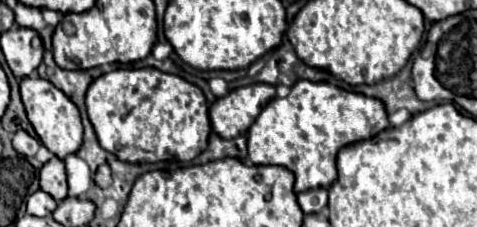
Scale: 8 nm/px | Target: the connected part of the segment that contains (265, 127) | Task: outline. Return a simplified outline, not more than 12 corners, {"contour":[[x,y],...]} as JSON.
{"contour":[[296,81],[248,129],[248,159],[294,193],[336,181],[342,147],[388,127],[378,101]]}

